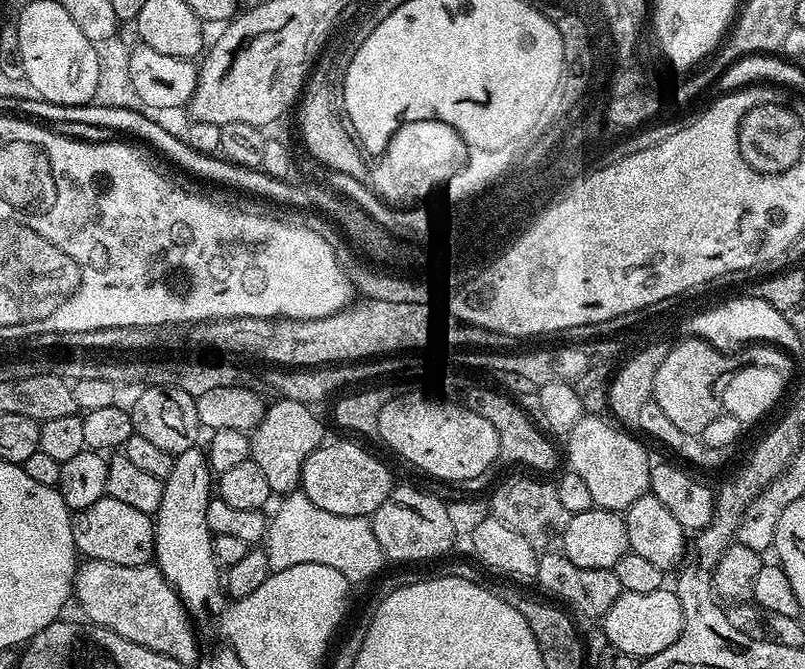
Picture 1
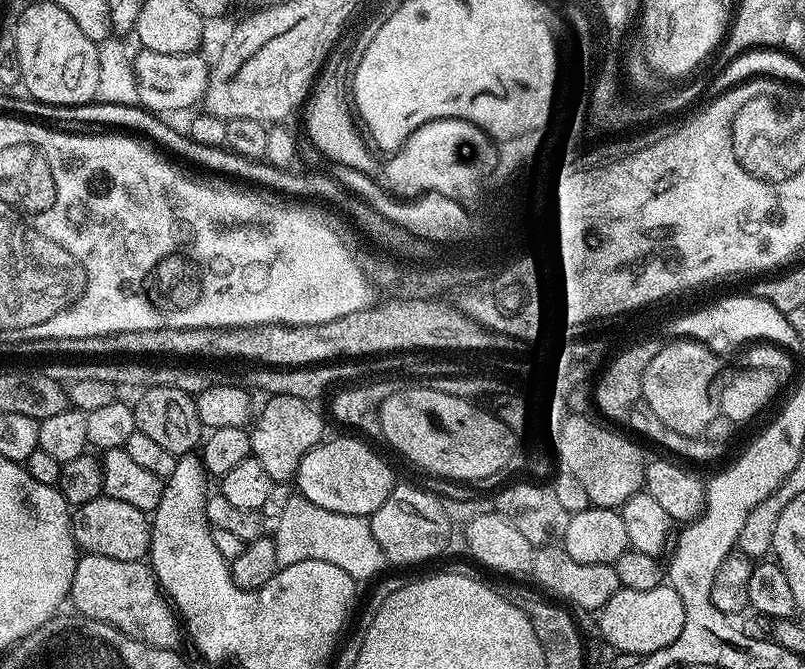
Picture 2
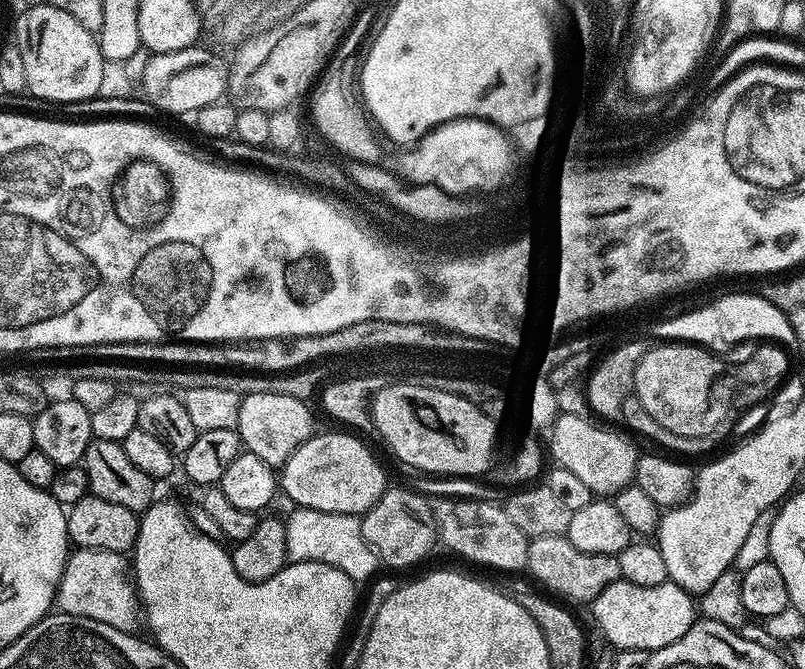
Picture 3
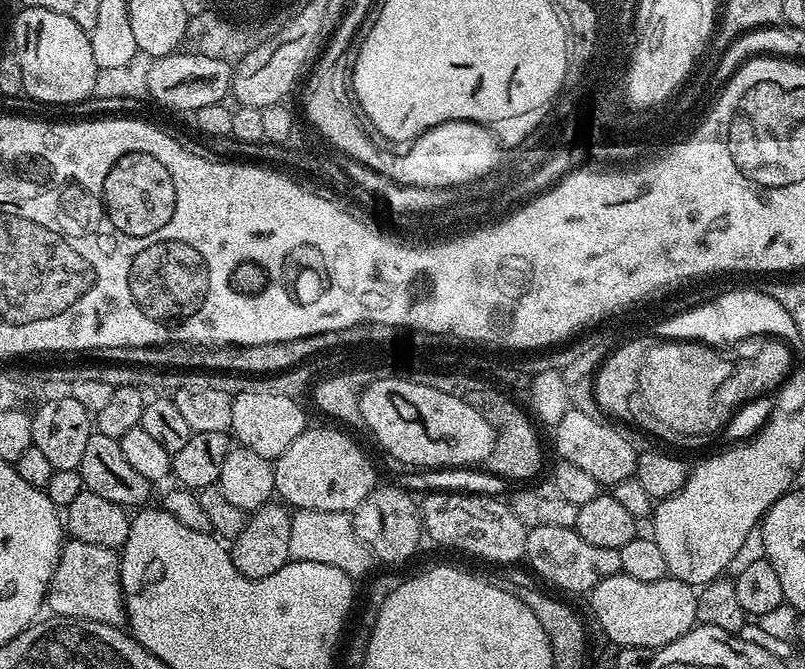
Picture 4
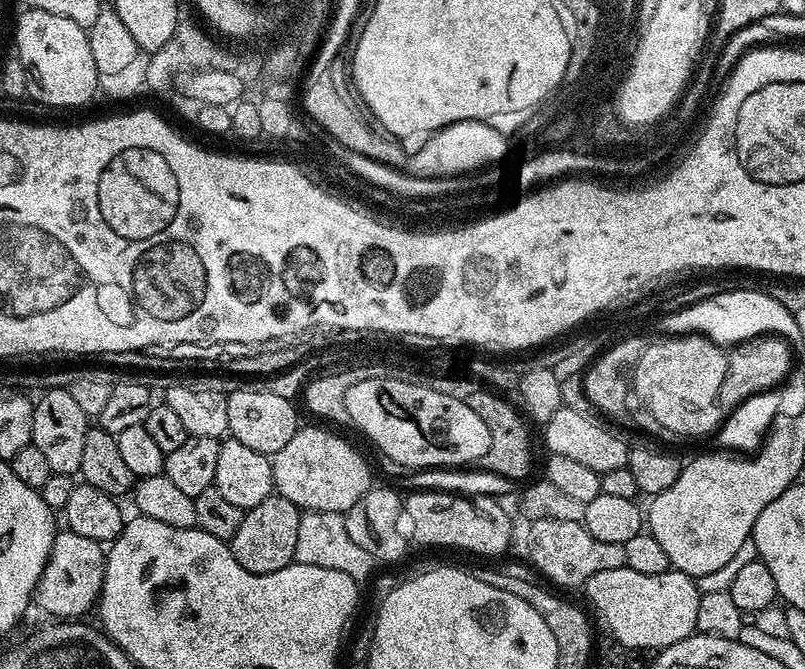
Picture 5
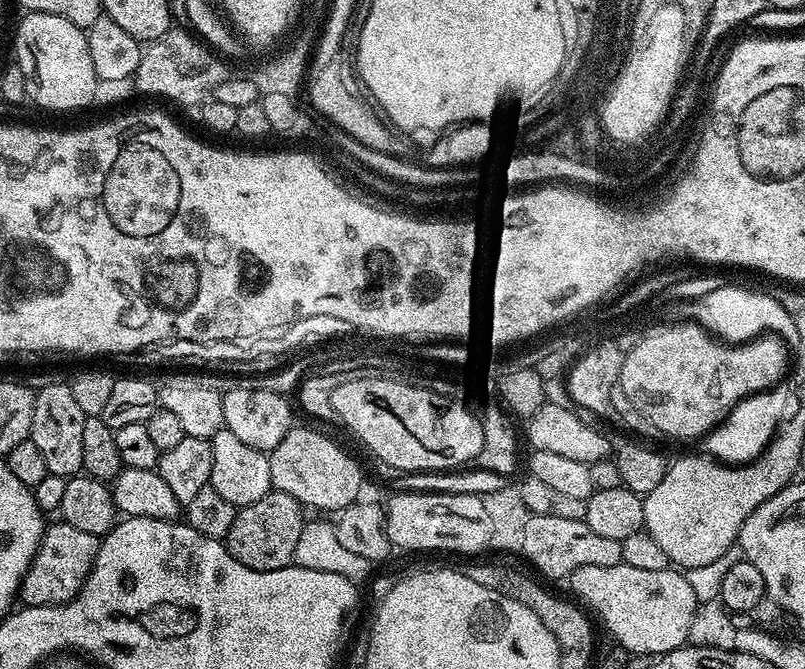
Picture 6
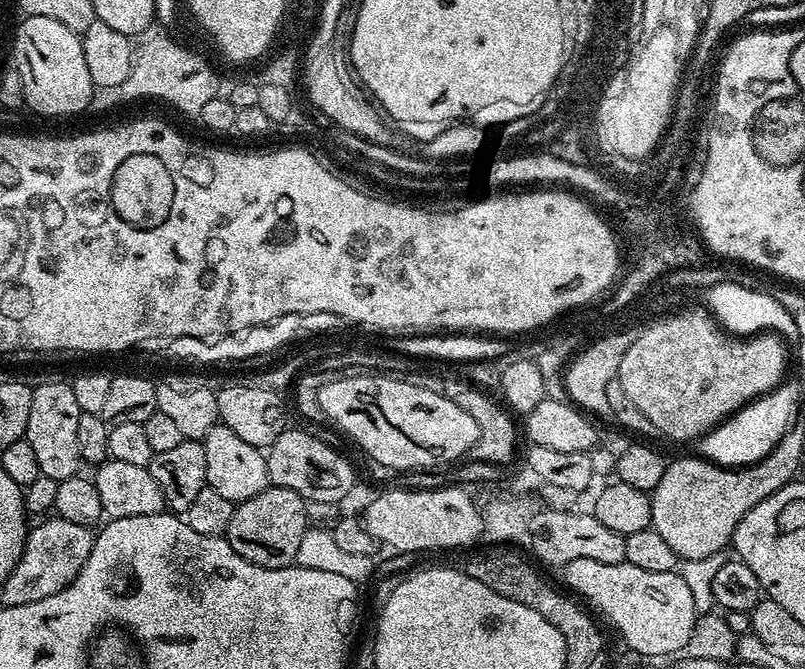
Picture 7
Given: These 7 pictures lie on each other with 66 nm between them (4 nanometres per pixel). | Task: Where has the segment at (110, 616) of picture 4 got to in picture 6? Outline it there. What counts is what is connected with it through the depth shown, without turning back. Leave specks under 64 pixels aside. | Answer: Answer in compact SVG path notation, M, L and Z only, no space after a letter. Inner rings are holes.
M63 522L55 523L49 523L45 527L44 537L40 539L32 564L20 584L18 600L21 605L37 608L47 604L67 604L80 593L84 579L92 571L98 537L94 534L82 534L82 530Z

